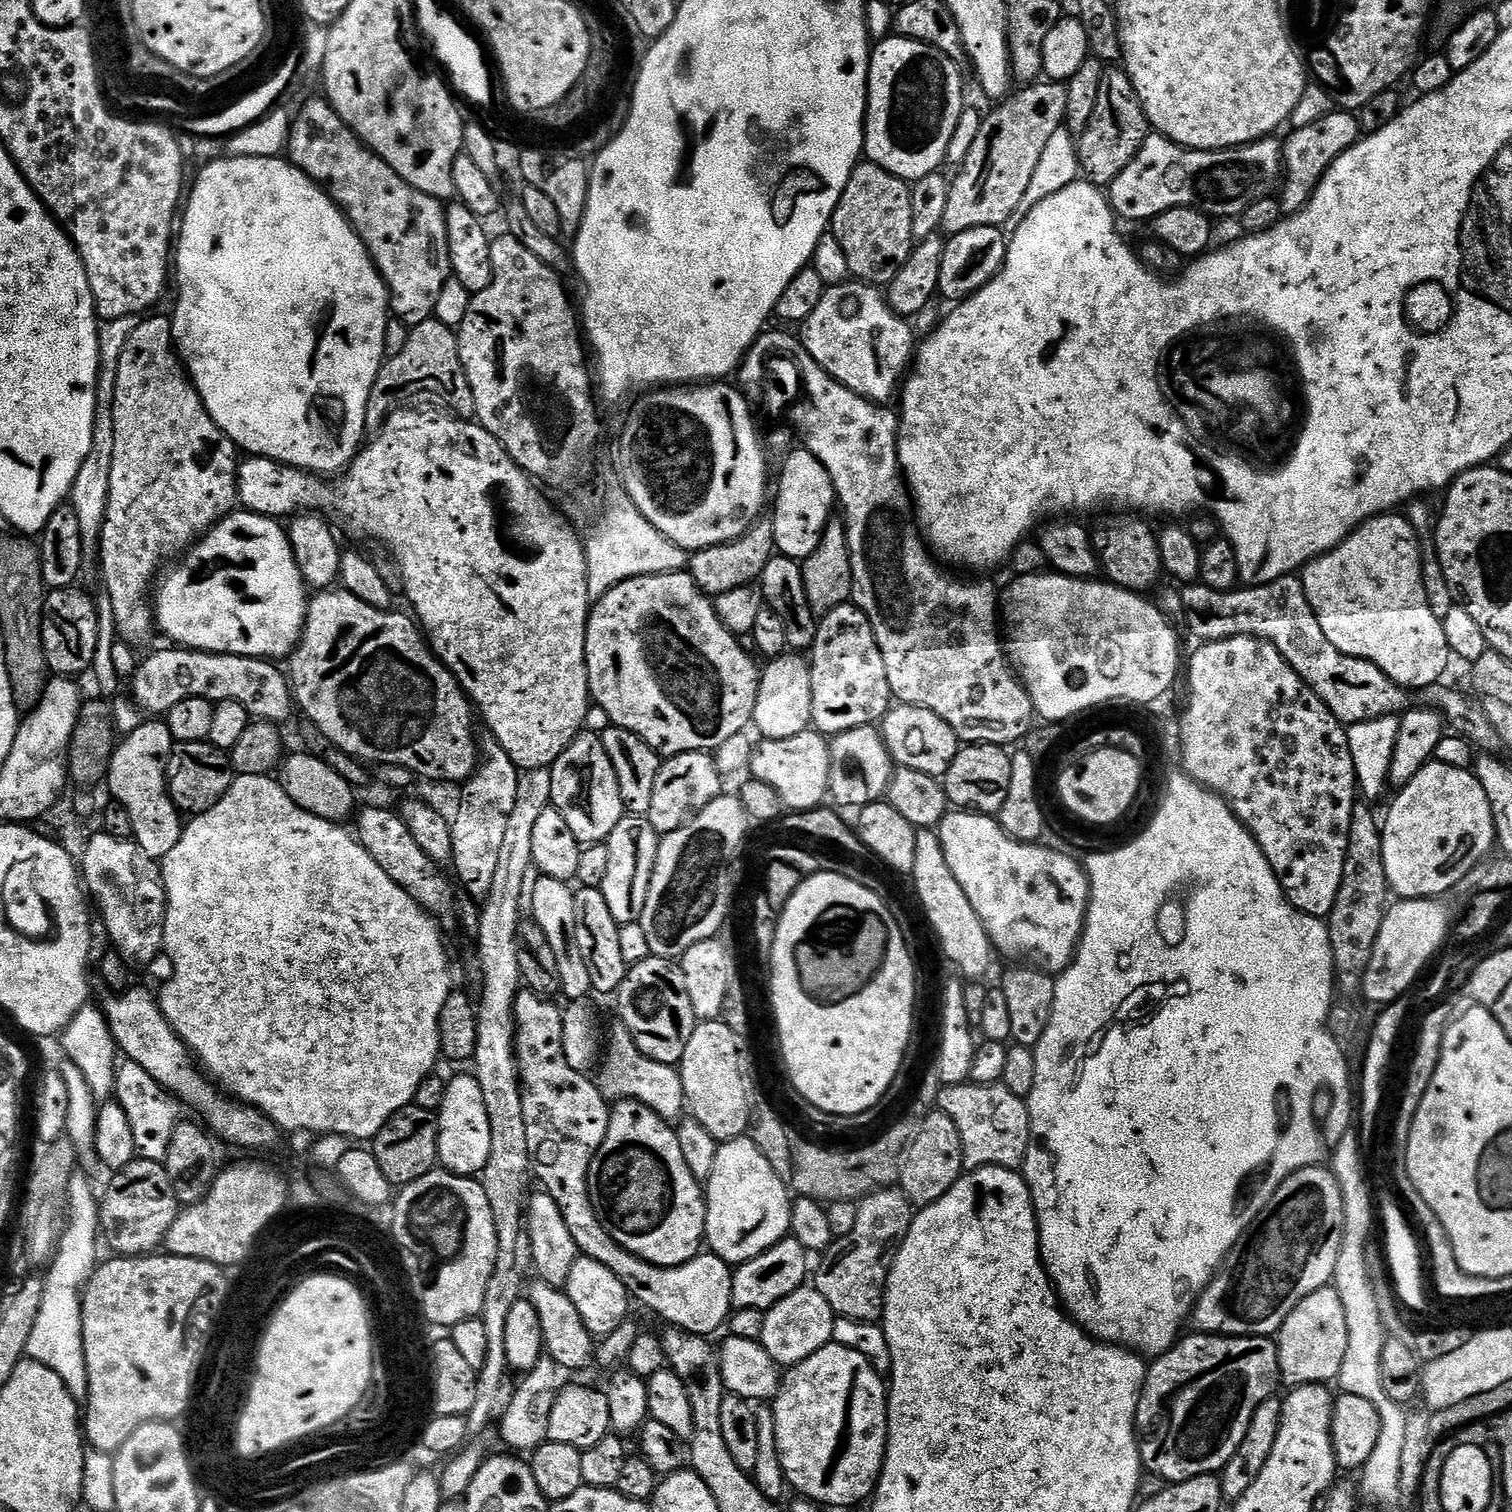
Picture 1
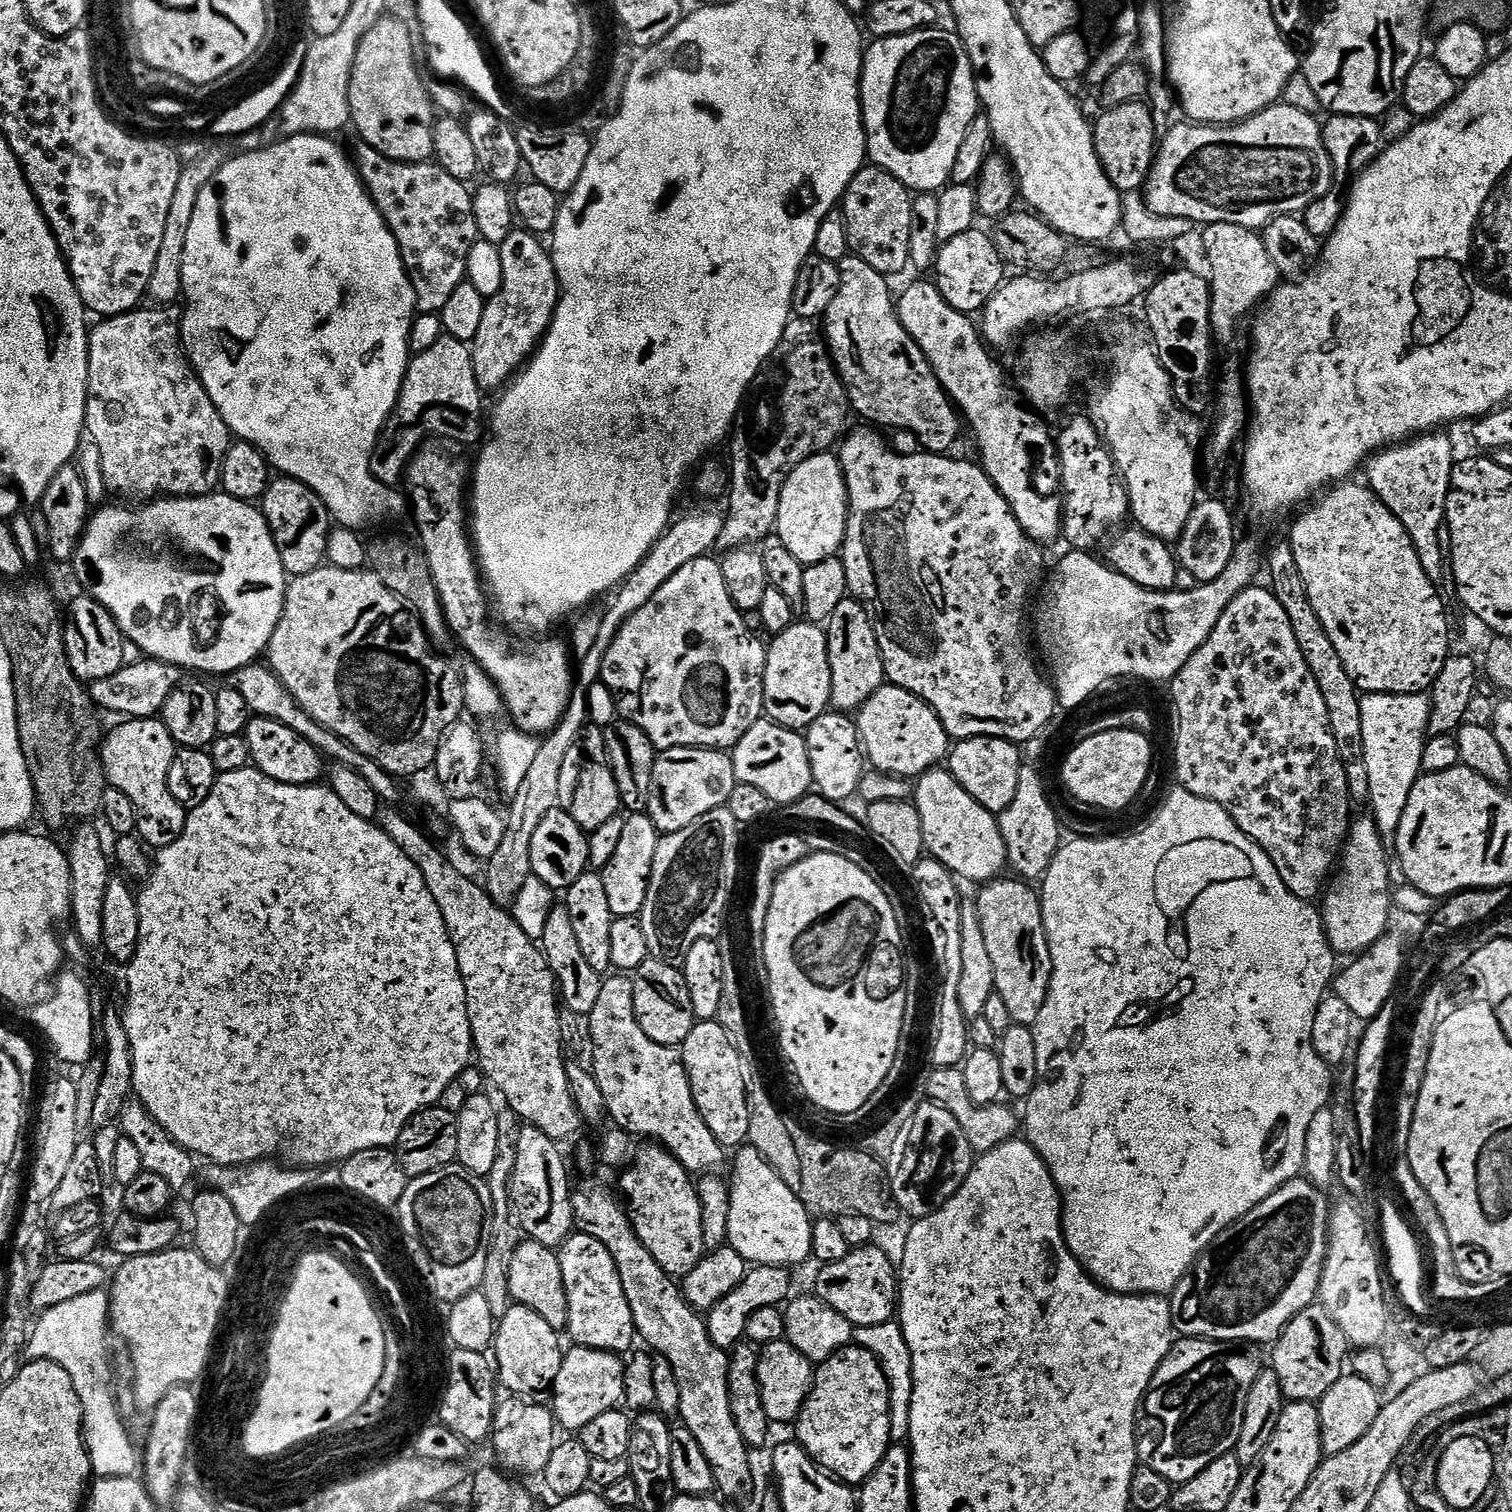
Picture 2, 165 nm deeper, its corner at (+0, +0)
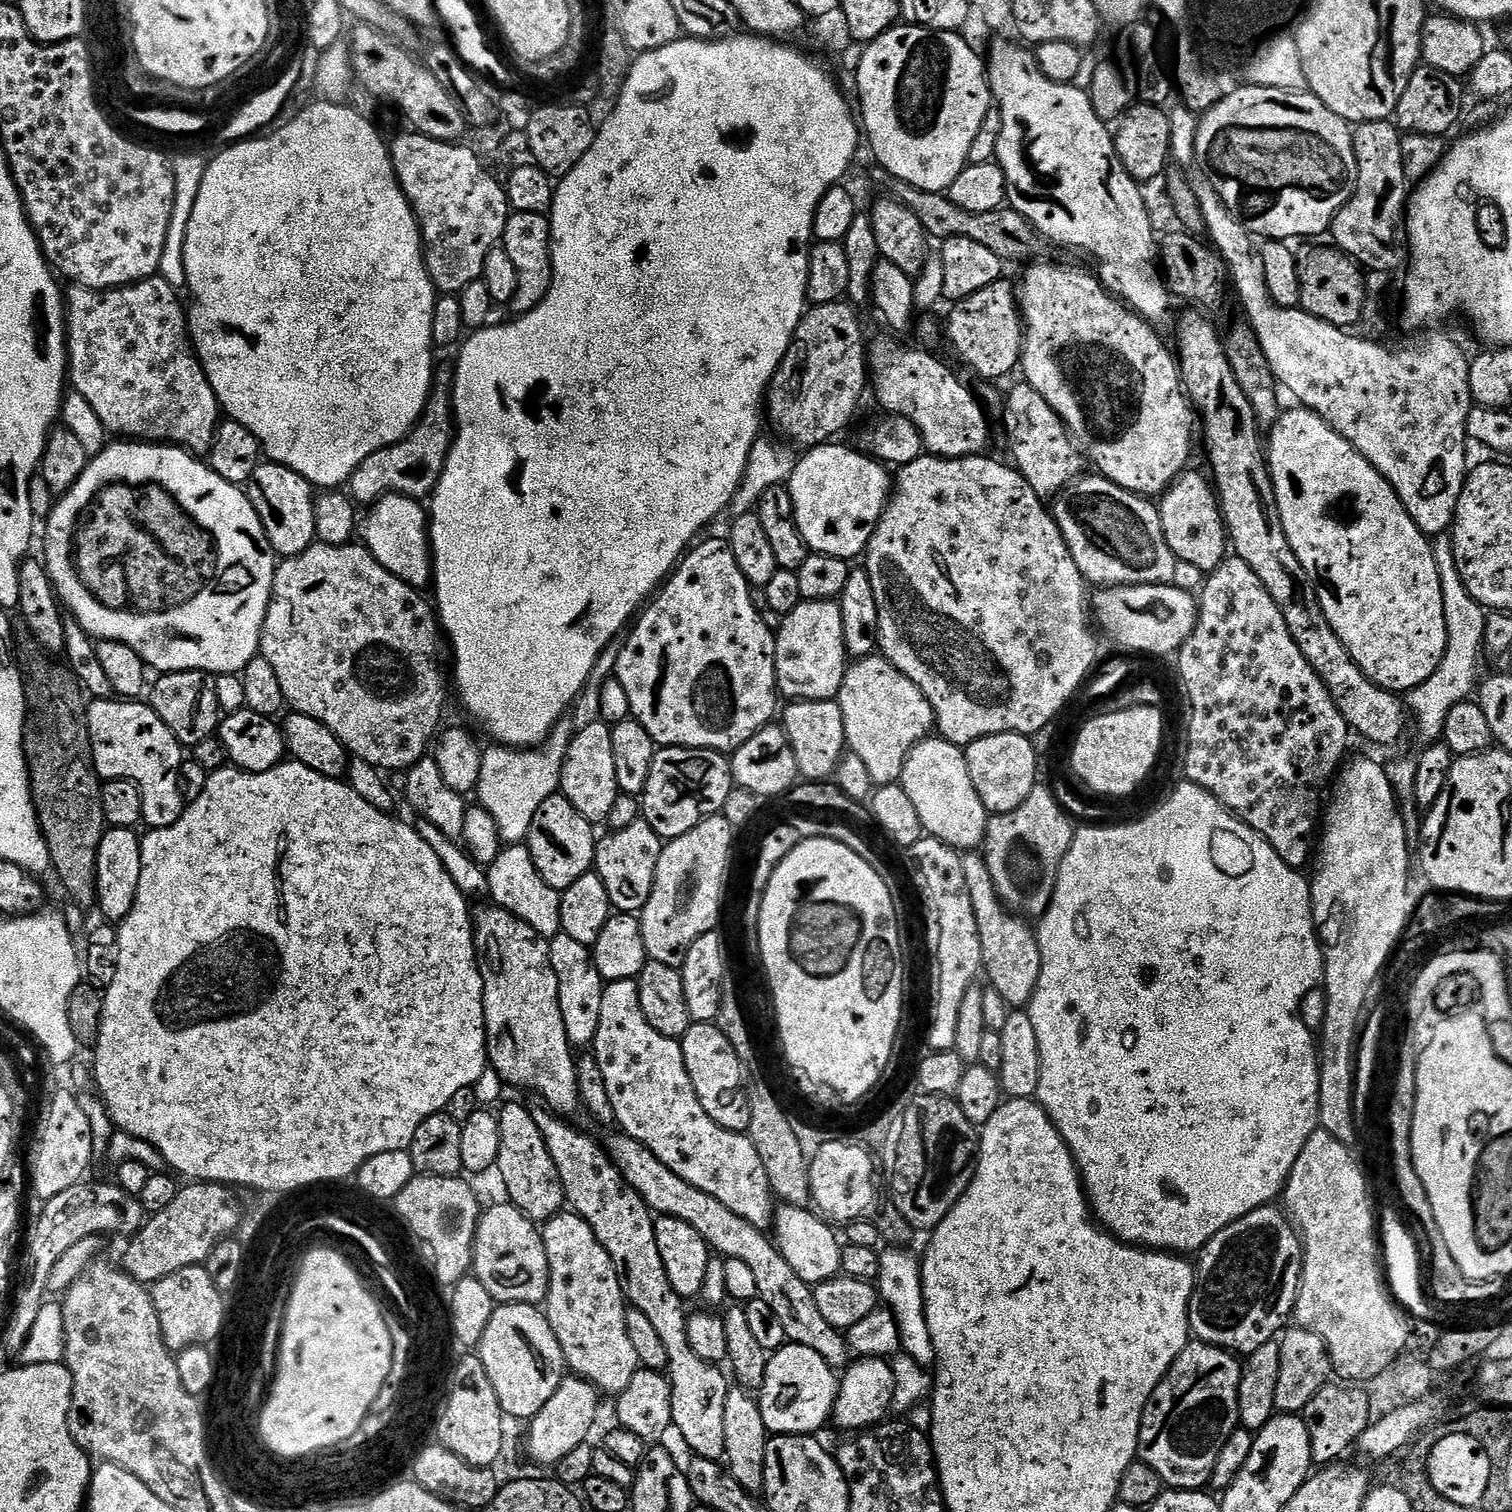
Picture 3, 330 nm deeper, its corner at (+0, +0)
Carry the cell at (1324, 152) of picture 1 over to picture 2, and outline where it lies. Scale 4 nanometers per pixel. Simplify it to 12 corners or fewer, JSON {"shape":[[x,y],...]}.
{"shape":[[1329,115],[1332,185],[1302,214],[1327,238],[1352,185],[1382,151],[1380,120]]}

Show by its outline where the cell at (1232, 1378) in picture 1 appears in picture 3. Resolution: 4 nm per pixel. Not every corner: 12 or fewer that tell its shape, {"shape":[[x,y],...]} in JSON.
{"shape":[[1190,1342],[1150,1394],[1139,1459],[1203,1489],[1242,1364]]}

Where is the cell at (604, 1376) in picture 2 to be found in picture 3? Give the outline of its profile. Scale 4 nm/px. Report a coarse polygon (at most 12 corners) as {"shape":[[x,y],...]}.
{"shape":[[575,1374],[527,1425],[529,1458],[555,1466],[587,1441],[601,1393]]}

